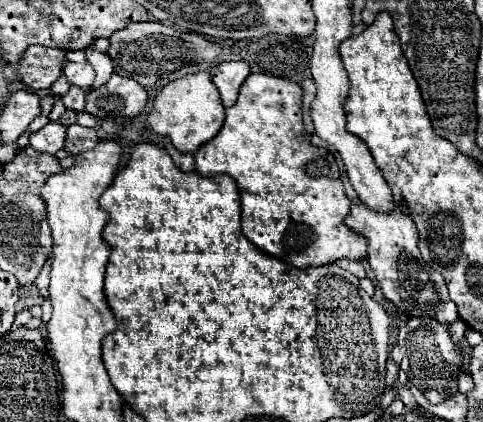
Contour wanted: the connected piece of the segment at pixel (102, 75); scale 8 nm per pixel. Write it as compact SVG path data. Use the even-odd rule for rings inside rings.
M86 50L86 54L88 54L88 62L94 66L94 70L96 70L96 80L94 80L94 84L90 86L90 90L92 88L96 88L98 84L104 84L107 82L111 74L114 72L114 66L112 61L106 54L98 54L96 50Z

